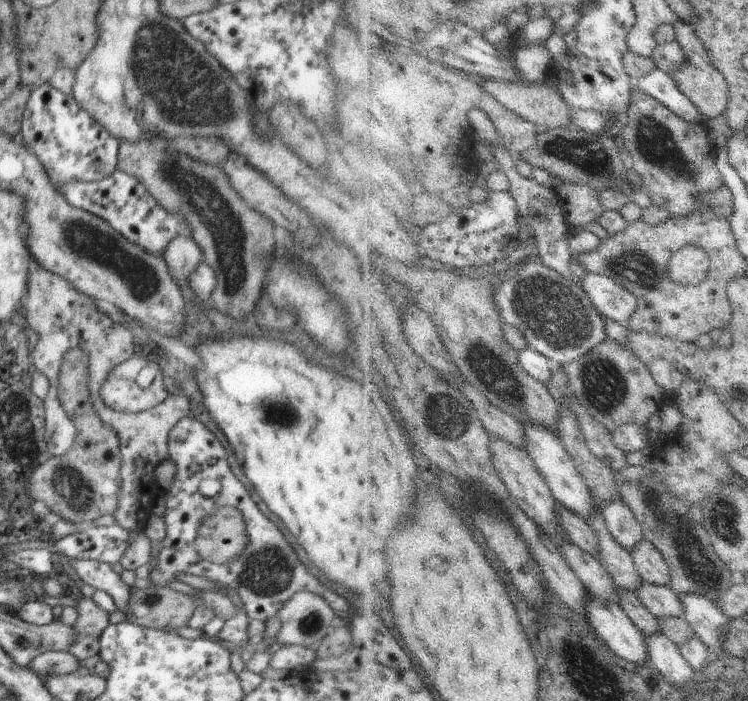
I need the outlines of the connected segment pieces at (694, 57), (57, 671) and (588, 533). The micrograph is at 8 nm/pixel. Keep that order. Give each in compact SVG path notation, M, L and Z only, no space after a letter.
M684 19L675 22L676 30L678 30L678 41L684 46L684 50L688 52L688 60L686 66L682 70L678 70L676 80L680 86L680 90L708 116L708 118L716 118L722 114L727 114L730 106L731 90L726 76L720 72L720 69L714 64L710 53L704 43L696 34L695 27Z
M45 652L36 656L30 664L30 670L44 682L44 676L64 676L76 673L80 661L72 653Z
M557 502L557 504L562 528L566 528L566 532L570 534L573 542L582 546L586 552L598 559L600 552L602 552L602 546L600 546L600 537L596 534L596 531L582 516L578 516L578 514L574 514L574 510L566 508L566 504L562 504L562 502Z

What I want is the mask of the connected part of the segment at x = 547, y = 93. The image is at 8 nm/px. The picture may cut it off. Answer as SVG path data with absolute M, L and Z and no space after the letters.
M479 78L481 85L494 96L512 109L516 114L535 122L541 128L560 128L570 127L572 125L572 106L564 100L562 96L562 90L558 90L556 86L552 84L546 84L546 86L526 86L522 83L500 83L496 79Z

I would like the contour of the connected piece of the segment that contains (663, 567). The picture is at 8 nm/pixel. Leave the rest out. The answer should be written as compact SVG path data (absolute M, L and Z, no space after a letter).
M644 538L638 548L632 552L643 580L652 584L670 585L673 582L672 571L666 557L654 542Z

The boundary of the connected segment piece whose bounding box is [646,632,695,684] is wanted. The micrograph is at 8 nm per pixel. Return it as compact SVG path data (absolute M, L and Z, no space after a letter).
M660 632L656 636L646 636L650 646L650 663L660 669L672 684L690 682L695 678L695 668L684 658L680 647Z

